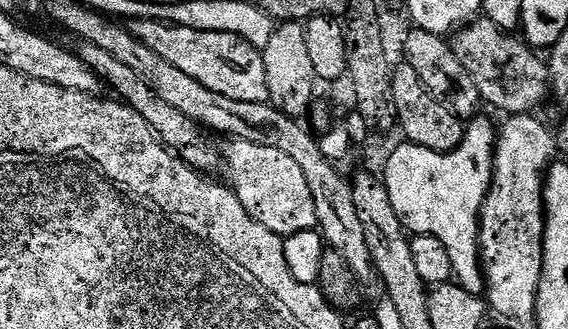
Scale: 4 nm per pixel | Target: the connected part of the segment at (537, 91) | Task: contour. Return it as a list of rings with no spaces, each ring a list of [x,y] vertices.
[[[477,17],[471,23],[465,23],[451,36],[452,51],[462,61],[462,69],[470,73],[474,85],[478,85],[478,93],[485,104],[488,103],[496,111],[504,111],[505,116],[526,115],[535,112],[536,106],[550,95],[550,76],[548,64],[543,58],[539,59],[537,52],[515,34],[498,29],[494,21]]]

